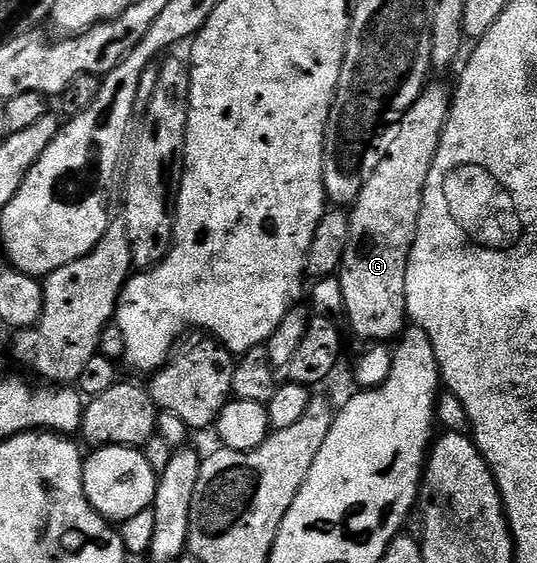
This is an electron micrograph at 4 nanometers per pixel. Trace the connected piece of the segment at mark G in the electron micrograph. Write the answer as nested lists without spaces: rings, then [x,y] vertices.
[[[432,80],[425,85],[424,91],[418,96],[418,100],[414,100],[412,107],[405,112],[402,116],[402,120],[398,123],[396,135],[390,144],[390,148],[386,152],[386,156],[382,160],[382,164],[378,164],[378,168],[370,176],[370,180],[366,180],[362,192],[356,197],[354,205],[351,207],[350,217],[348,219],[348,223],[350,224],[350,240],[346,244],[344,262],[340,265],[338,271],[338,285],[342,292],[342,296],[344,297],[344,310],[346,311],[346,315],[348,314],[348,322],[352,325],[352,330],[358,337],[365,338],[365,343],[391,343],[393,340],[399,339],[400,335],[403,334],[406,329],[406,319],[408,318],[408,309],[406,308],[406,268],[408,267],[408,257],[412,251],[412,242],[416,239],[416,229],[418,228],[418,220],[420,219],[420,213],[422,212],[422,200],[424,199],[426,180],[430,176],[430,168],[434,164],[434,156],[438,152],[438,144],[442,140],[444,125],[448,123],[448,113],[452,107],[452,96],[453,91],[449,89],[449,87],[447,90],[440,82]]]

